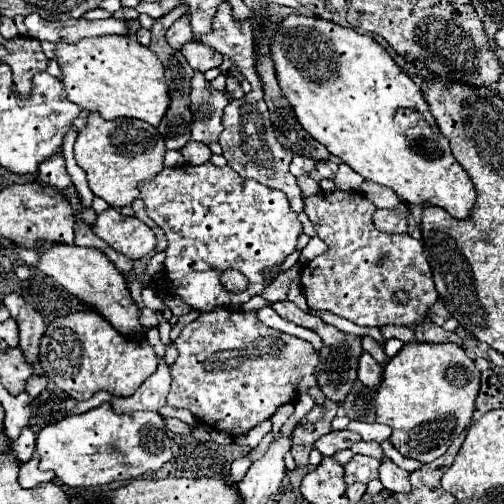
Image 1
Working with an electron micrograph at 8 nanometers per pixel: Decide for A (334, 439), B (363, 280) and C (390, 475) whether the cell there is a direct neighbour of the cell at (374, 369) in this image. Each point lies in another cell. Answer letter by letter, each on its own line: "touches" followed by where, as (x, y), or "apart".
A: apart
B: apart
C: apart

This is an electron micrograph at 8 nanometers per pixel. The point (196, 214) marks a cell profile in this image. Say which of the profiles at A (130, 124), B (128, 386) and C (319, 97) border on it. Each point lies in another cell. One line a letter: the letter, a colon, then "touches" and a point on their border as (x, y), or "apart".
A: touches (147, 179)
B: apart
C: apart

